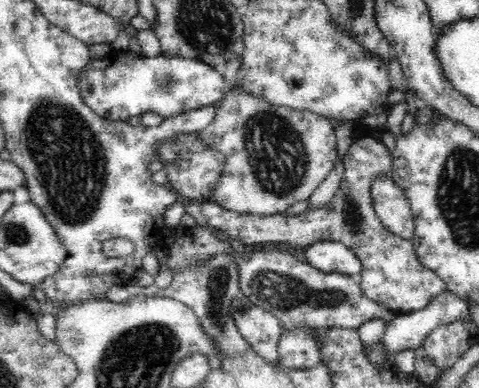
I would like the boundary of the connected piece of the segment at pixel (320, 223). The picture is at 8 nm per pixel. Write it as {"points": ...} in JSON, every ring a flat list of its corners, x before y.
{"points":[[362,136,354,139,344,156,343,180,335,196,321,208,307,209,297,216,286,216,286,212,271,216,256,216,255,213,237,213,222,208,214,201,201,202,201,213,207,218,207,227,215,228,227,236,233,244,241,244,253,253,253,246,267,246,275,242,289,242,293,246,307,249,315,243,326,241,341,243,353,251,361,260,360,286,363,295,385,306,398,316,426,308,432,299,447,291,445,281,431,269,421,264,415,252,413,240,393,235,383,227,373,209,371,184,375,177,391,175,394,156,383,141]]}

